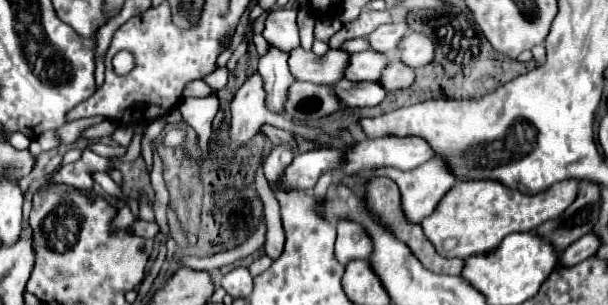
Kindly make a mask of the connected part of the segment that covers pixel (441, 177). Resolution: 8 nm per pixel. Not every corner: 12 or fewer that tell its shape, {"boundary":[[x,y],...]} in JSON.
{"boundary":[[440,158],[414,170],[382,168],[400,188],[406,222],[420,224],[454,186]]}

